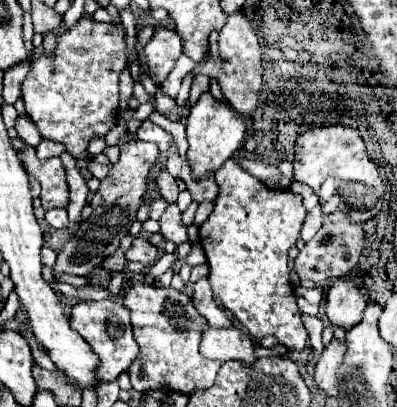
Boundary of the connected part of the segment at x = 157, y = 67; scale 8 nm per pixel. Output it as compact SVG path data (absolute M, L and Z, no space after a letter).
M156 27L156 35L152 37L152 41L144 47L144 57L146 57L146 65L148 71L152 75L152 79L160 85L168 73L174 69L178 57L182 55L182 43L180 43L180 35L176 31L170 29L162 29Z

